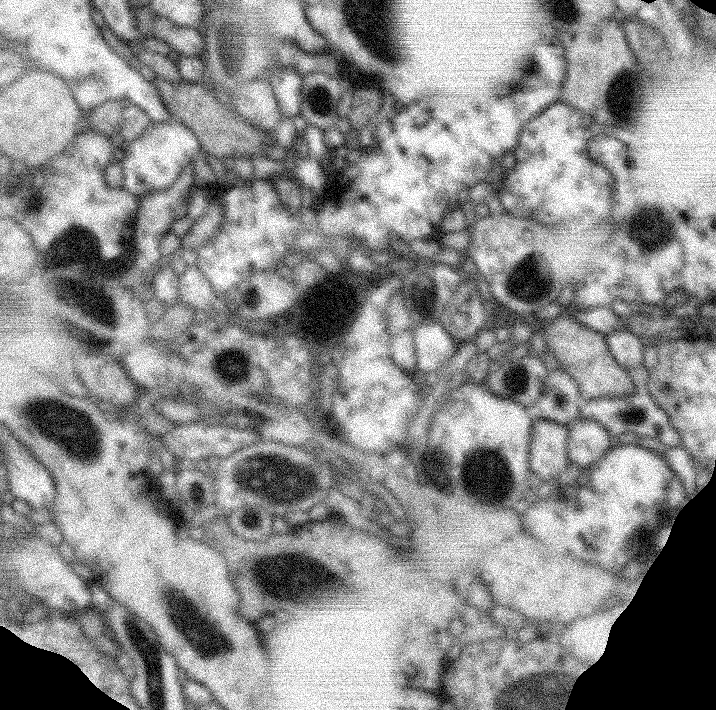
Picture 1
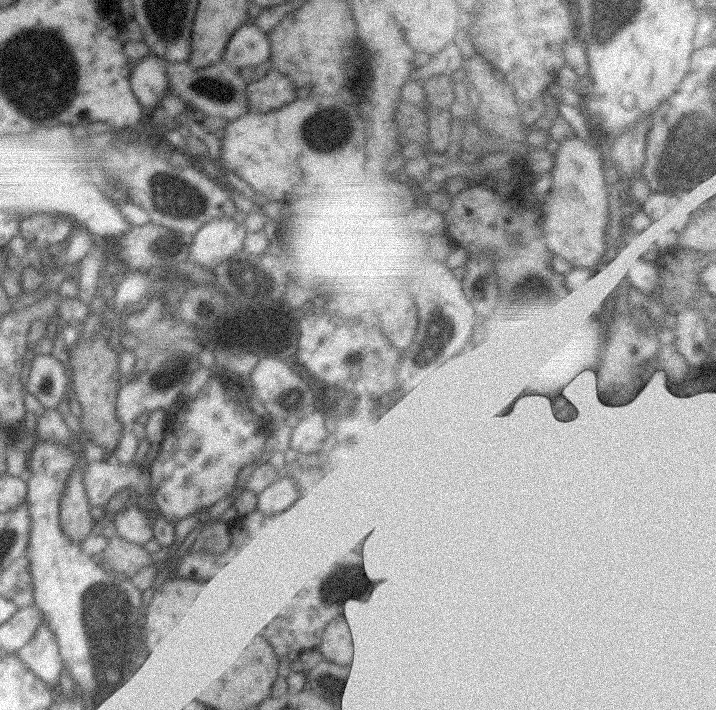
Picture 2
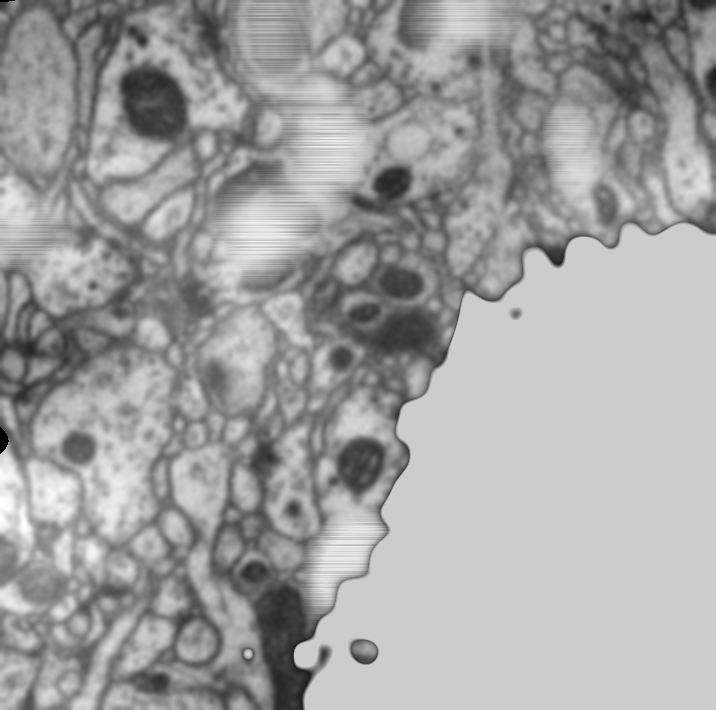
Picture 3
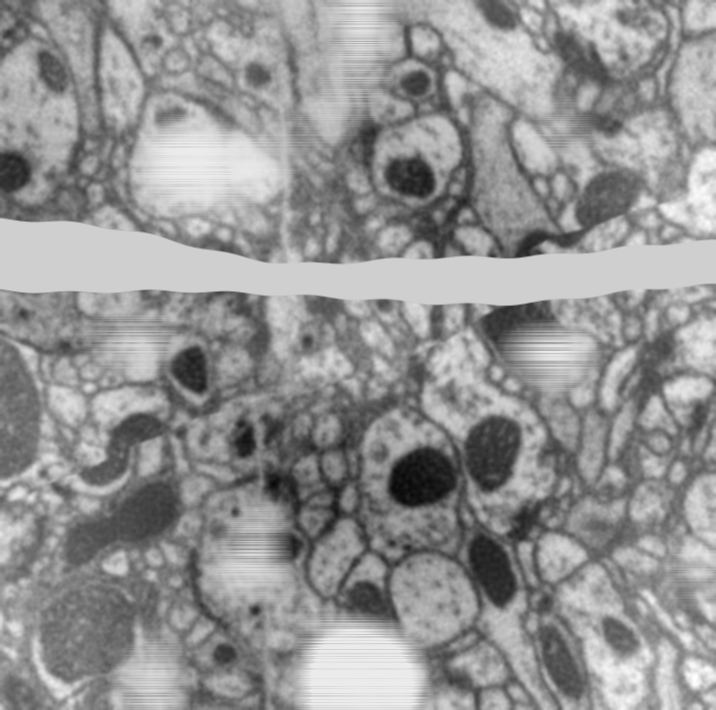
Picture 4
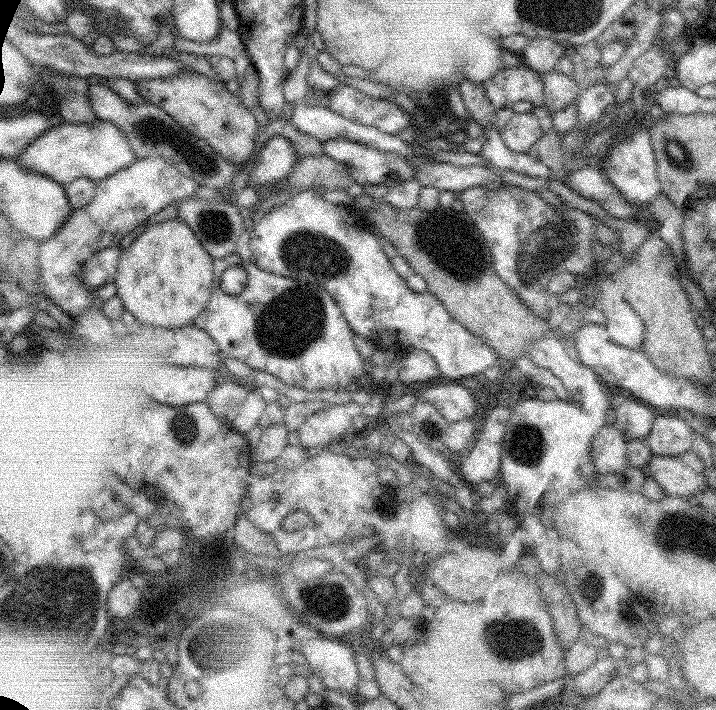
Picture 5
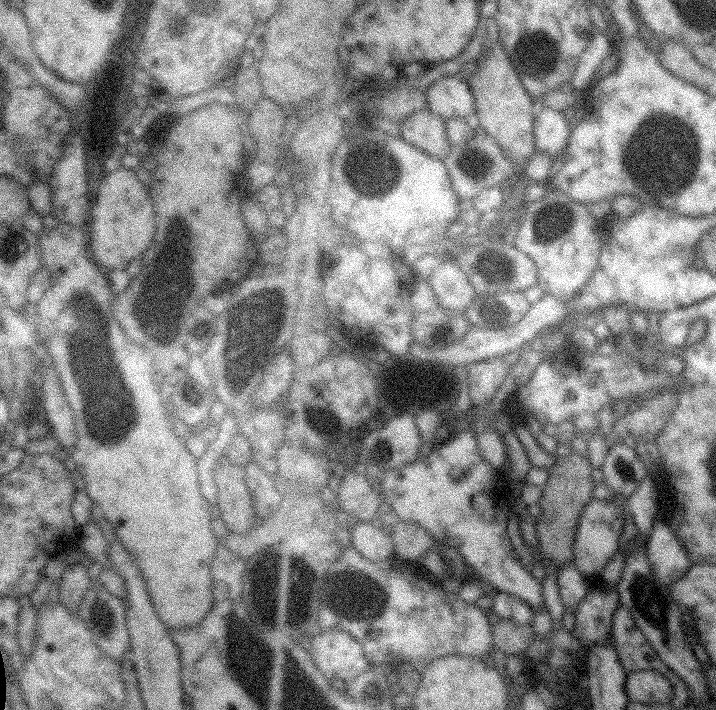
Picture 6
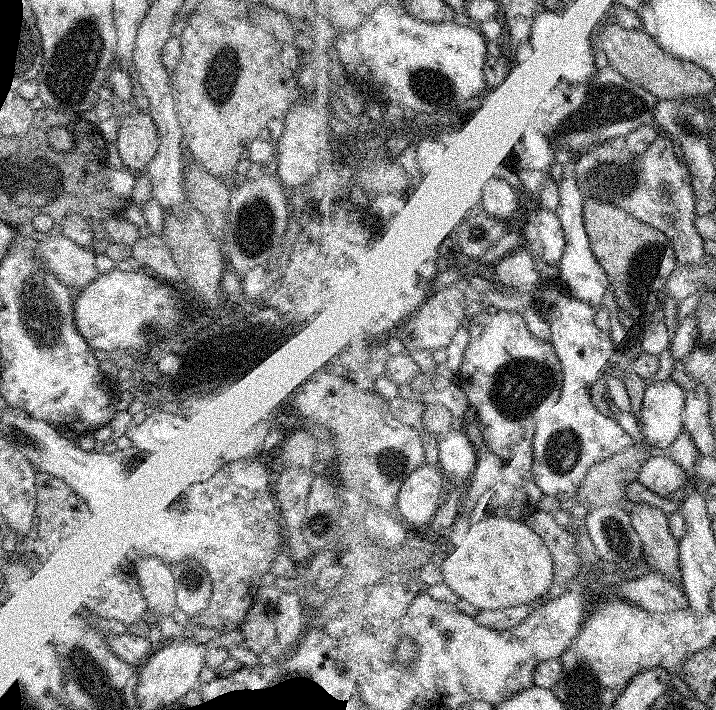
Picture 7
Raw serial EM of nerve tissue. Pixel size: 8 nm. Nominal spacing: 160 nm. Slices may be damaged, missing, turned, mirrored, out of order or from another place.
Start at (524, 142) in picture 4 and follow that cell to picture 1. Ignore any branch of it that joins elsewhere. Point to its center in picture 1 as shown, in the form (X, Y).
(626, 349)

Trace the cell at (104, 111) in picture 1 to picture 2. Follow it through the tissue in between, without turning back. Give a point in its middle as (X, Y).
(128, 558)

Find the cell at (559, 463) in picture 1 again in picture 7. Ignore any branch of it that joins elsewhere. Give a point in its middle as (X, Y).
(424, 3)

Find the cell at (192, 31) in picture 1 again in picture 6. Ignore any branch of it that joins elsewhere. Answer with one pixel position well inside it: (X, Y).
(605, 680)

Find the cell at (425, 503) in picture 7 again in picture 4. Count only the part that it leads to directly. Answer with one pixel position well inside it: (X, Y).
(334, 554)

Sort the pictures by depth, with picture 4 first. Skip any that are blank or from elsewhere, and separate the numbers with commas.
4, 5, 7, 3, 2, 6, 1

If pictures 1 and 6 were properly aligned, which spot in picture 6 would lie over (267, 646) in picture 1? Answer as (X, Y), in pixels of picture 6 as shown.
(103, 255)

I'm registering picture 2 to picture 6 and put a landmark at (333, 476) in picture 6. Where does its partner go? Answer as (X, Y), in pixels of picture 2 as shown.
(324, 422)

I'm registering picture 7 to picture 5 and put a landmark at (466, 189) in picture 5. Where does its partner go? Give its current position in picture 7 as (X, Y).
(675, 300)

